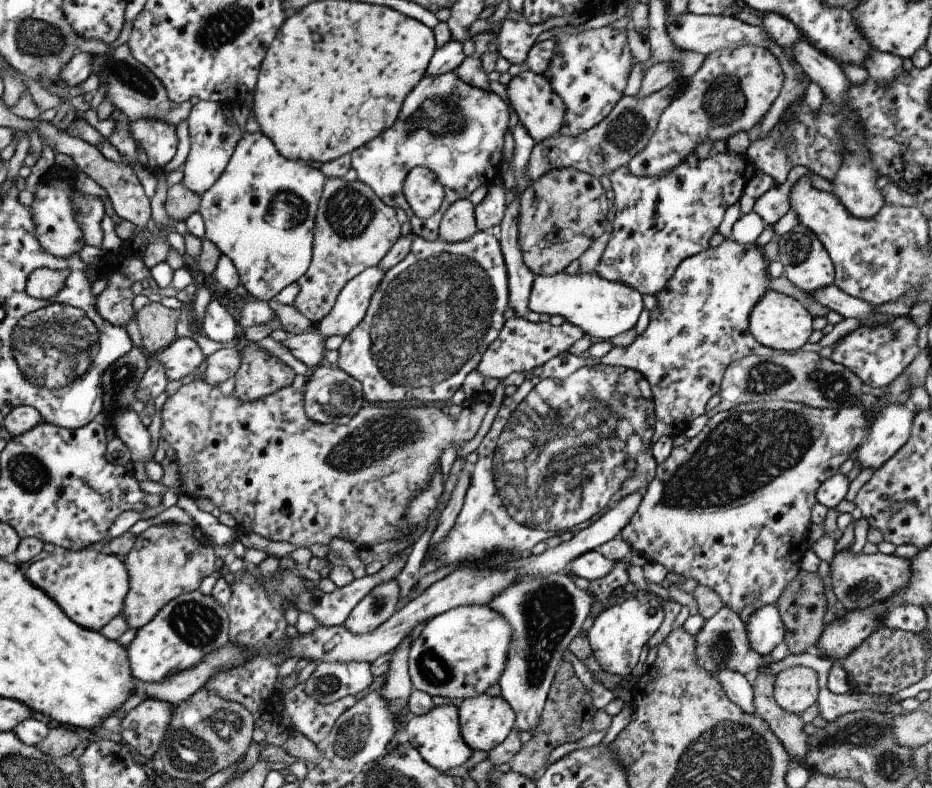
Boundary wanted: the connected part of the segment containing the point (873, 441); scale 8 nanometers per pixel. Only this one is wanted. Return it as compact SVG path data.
M891 404L876 416L866 440L857 449L862 469L879 469L908 442L915 414L904 405Z

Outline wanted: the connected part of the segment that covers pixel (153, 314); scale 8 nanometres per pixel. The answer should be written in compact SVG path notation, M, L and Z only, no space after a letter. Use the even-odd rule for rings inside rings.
M151 302L135 314L142 335L142 349L155 355L168 348L176 339L176 324L181 308L171 309L160 302Z

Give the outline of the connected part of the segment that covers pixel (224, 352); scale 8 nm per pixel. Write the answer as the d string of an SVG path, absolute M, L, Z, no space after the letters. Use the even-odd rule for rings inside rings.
M227 347L215 351L206 358L206 368L203 370L206 377L203 380L211 385L218 385L231 376L235 376L241 365L241 350L239 347Z

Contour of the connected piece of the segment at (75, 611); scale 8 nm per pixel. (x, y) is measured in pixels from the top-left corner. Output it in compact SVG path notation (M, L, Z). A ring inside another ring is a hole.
M85 548L79 551L56 549L50 556L23 568L28 580L43 590L64 614L78 626L99 631L112 618L121 614L129 589L129 574L120 557L110 552Z

